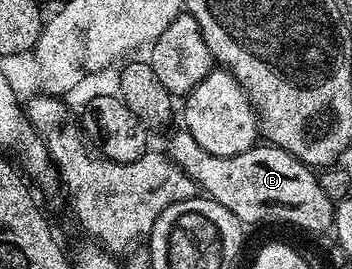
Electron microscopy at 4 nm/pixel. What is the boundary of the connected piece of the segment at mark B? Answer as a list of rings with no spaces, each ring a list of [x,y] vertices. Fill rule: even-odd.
[[[184,128],[171,136],[164,147],[165,153],[185,174],[196,180],[199,191],[214,202],[224,204],[228,212],[238,217],[239,222],[287,222],[290,226],[299,226],[302,230],[311,230],[318,234],[321,230],[329,231],[334,225],[335,203],[320,188],[318,174],[311,167],[304,165],[296,156],[292,156],[284,148],[269,144],[256,144],[248,152],[240,152],[240,156],[212,156],[212,152],[204,152],[196,140]]]

